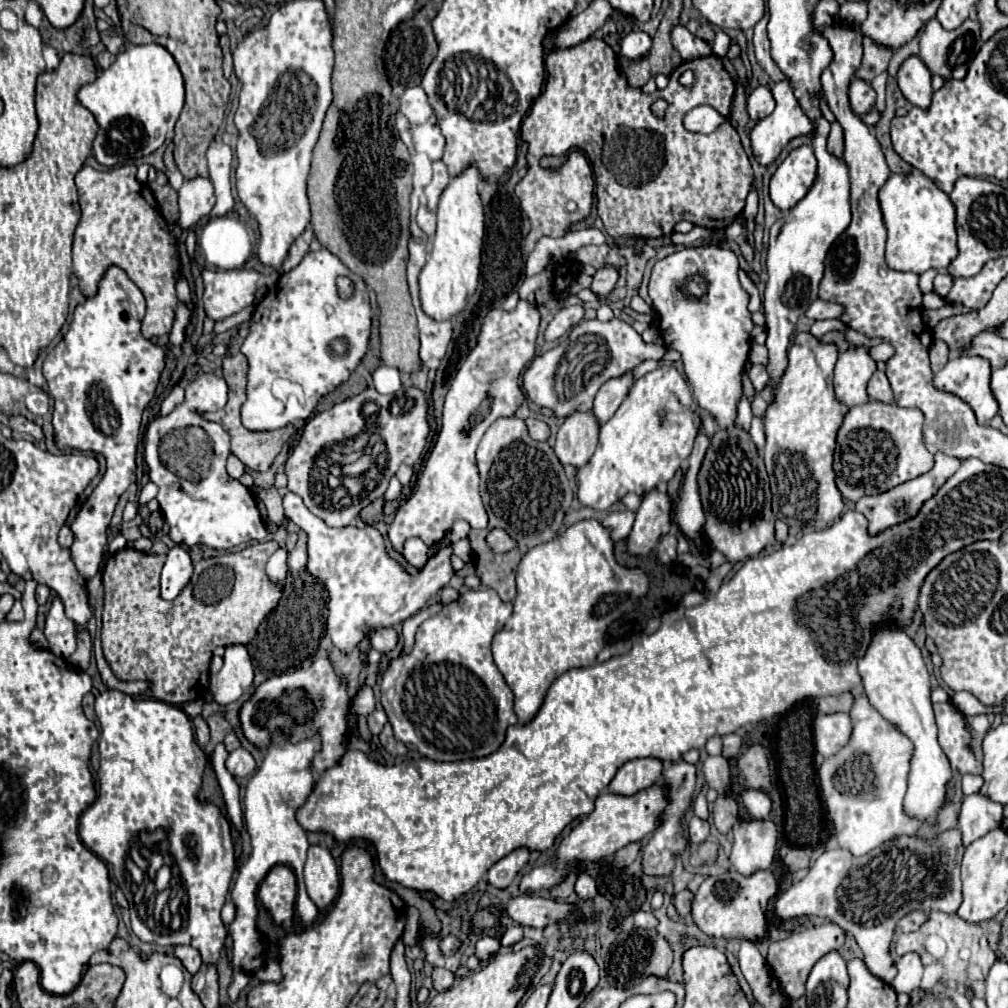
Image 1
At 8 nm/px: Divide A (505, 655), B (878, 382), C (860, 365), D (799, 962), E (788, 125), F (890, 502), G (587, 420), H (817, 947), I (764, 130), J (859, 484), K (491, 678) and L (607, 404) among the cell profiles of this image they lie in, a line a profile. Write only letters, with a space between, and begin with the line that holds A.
A
B
C
D H
E I
F
G
J
K
L

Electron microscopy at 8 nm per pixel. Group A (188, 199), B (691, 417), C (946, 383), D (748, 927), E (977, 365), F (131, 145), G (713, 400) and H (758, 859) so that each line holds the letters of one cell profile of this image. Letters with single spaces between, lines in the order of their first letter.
A
B
C E
D
F
G
H

